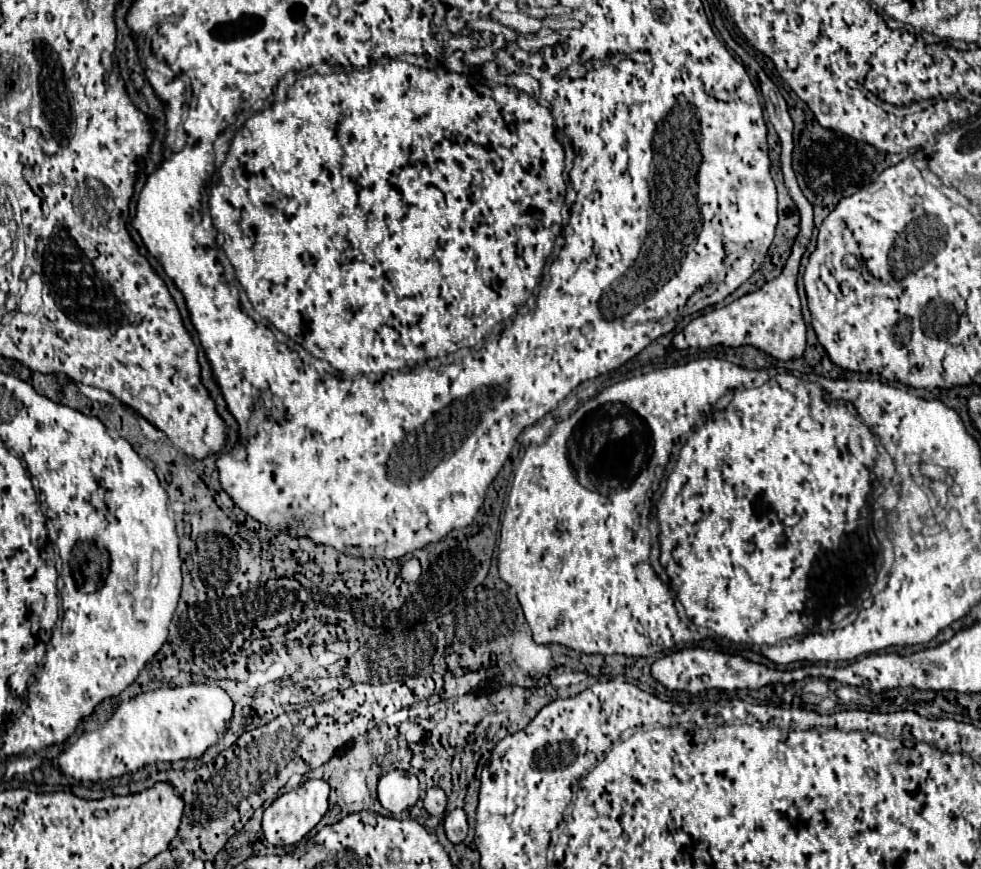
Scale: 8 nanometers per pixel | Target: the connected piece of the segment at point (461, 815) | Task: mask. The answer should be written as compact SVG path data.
M454 809L444 817L444 831L450 843L458 845L464 841L468 833L468 823L466 823L466 813L462 809Z

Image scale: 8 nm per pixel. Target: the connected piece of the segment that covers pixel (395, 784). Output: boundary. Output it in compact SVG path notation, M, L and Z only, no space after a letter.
M390 771L378 783L378 801L392 815L416 805L418 797L418 779L406 771Z

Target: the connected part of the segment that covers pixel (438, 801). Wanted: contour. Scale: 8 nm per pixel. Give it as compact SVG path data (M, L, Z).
M432 787L426 791L426 797L424 797L424 809L430 813L430 815L442 815L446 811L446 795L442 789L438 787Z

